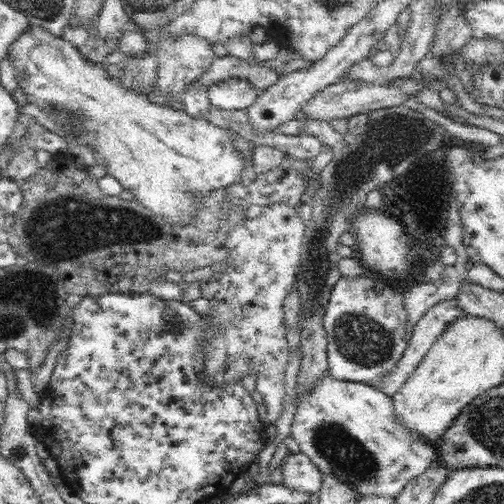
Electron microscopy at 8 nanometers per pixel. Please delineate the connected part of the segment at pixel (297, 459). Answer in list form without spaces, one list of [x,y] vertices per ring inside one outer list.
[[[294,448],[292,453],[285,457],[282,465],[286,488],[295,488],[302,495],[315,496],[321,492],[323,472],[302,451]]]

